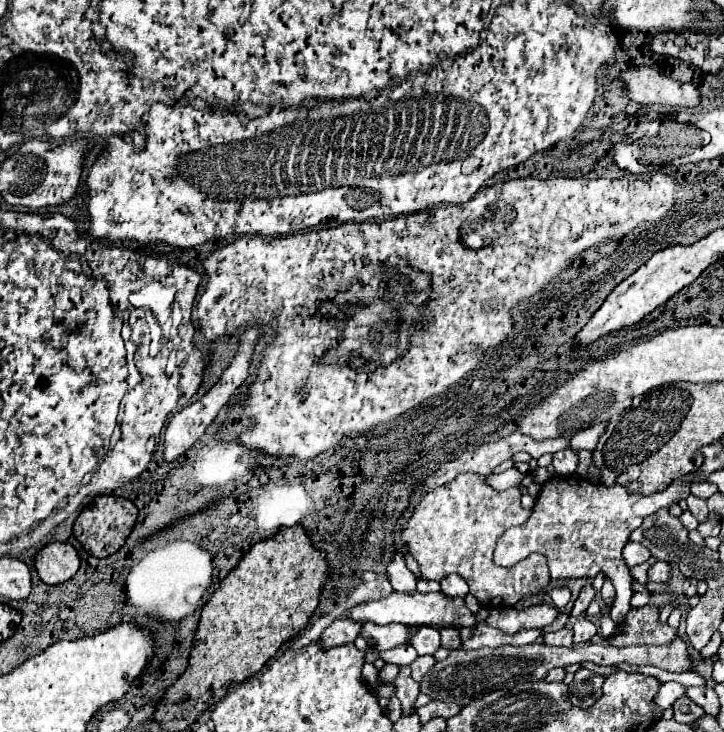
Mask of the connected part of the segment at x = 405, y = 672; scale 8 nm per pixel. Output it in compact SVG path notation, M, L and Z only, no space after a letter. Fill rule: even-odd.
M401 666L401 674L397 676L397 680L393 682L397 686L397 698L403 704L403 716L415 714L415 700L419 696L419 684L413 682L411 674L409 674L409 666Z

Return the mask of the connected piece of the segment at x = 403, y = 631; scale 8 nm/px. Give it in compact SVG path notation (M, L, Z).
M365 622L361 634L355 638L355 646L363 652L383 652L399 646L411 646L415 630L405 624L385 624L377 626Z

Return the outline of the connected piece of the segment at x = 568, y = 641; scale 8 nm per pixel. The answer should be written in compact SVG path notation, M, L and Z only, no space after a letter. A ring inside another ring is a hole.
M563 628L559 632L553 632L553 634L545 634L543 636L545 644L549 646L573 646L573 630L571 628Z

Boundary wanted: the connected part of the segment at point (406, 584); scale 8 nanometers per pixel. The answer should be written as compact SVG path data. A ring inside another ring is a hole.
M397 552L393 562L387 566L387 574L389 574L389 582L393 586L395 592L415 592L415 584L417 584L417 578L413 572L407 570L405 566L405 560L403 556Z

